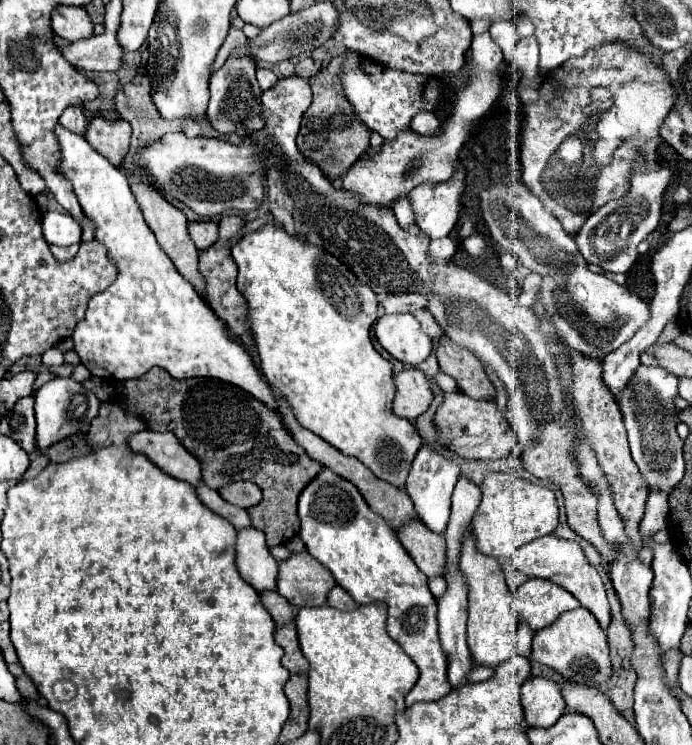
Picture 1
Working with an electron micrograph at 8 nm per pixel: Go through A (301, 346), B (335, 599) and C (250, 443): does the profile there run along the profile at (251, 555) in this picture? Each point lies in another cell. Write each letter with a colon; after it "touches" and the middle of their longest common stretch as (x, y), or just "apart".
A: apart
B: apart
C: touches (263, 532)

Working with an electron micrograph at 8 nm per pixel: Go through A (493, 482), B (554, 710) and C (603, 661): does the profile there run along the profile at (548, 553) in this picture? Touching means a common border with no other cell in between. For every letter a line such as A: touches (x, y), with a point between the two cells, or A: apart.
A: touches (530, 542)
B: apart
C: touches (594, 617)

